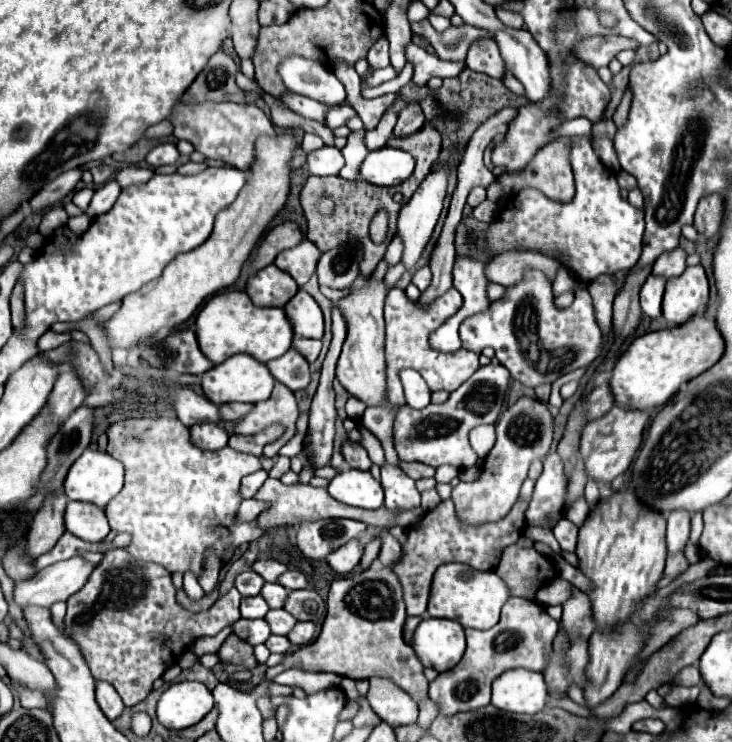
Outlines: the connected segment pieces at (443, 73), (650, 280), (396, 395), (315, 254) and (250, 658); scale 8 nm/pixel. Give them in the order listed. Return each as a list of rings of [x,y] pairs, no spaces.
[[[408,42],[408,46],[406,46],[406,62],[410,62],[414,66],[412,82],[416,86],[424,86],[432,76],[452,78],[452,76],[460,74],[460,70],[466,66],[462,62],[446,62],[446,60],[434,58],[428,52],[424,52],[424,48],[416,46],[414,42]]]
[[[650,274],[646,278],[646,282],[642,284],[640,290],[640,306],[642,312],[650,318],[660,318],[662,316],[662,296],[664,296],[664,286],[666,286],[666,278],[664,276],[654,276]]]
[[[392,288],[386,296],[384,304],[384,320],[386,320],[386,398],[394,404],[404,404],[404,390],[400,382],[400,370],[412,368],[416,370],[430,390],[456,390],[466,378],[470,378],[478,370],[478,356],[470,350],[456,350],[452,354],[444,354],[440,350],[434,350],[428,342],[430,334],[444,324],[452,314],[456,314],[462,306],[462,298],[456,288],[450,288],[444,296],[436,298],[426,310],[420,310],[416,302],[408,300],[404,290]]]
[[[302,240],[298,246],[282,250],[276,256],[274,264],[280,270],[288,272],[298,282],[298,286],[304,286],[310,280],[310,276],[316,272],[316,264],[320,260],[320,254],[322,252],[310,240]]]
[[[230,634],[222,648],[216,652],[218,660],[224,662],[224,664],[236,664],[236,666],[244,666],[248,670],[252,670],[258,662],[254,658],[254,648],[248,646],[248,642],[240,640],[240,638],[234,638],[234,634]]]

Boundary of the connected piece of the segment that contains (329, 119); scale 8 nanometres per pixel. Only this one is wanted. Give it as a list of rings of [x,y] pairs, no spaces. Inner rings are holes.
[[[328,106],[328,114],[326,114],[326,126],[330,128],[338,128],[344,126],[350,118],[358,116],[354,108],[350,106]]]

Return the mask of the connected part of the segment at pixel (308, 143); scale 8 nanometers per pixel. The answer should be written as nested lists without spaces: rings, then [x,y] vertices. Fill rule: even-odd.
[[[305,133],[302,141],[302,149],[309,153],[324,146],[323,140],[315,134]]]

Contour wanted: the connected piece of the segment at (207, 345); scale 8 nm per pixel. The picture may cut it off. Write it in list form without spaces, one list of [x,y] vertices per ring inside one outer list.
[[[228,290],[212,296],[202,306],[196,318],[198,346],[202,354],[214,364],[220,364],[226,358],[240,352],[250,354],[252,358],[266,364],[282,356],[284,352],[288,352],[294,336],[290,334],[290,328],[292,326],[282,308],[258,308],[252,304],[246,292],[238,292],[238,290]]]

